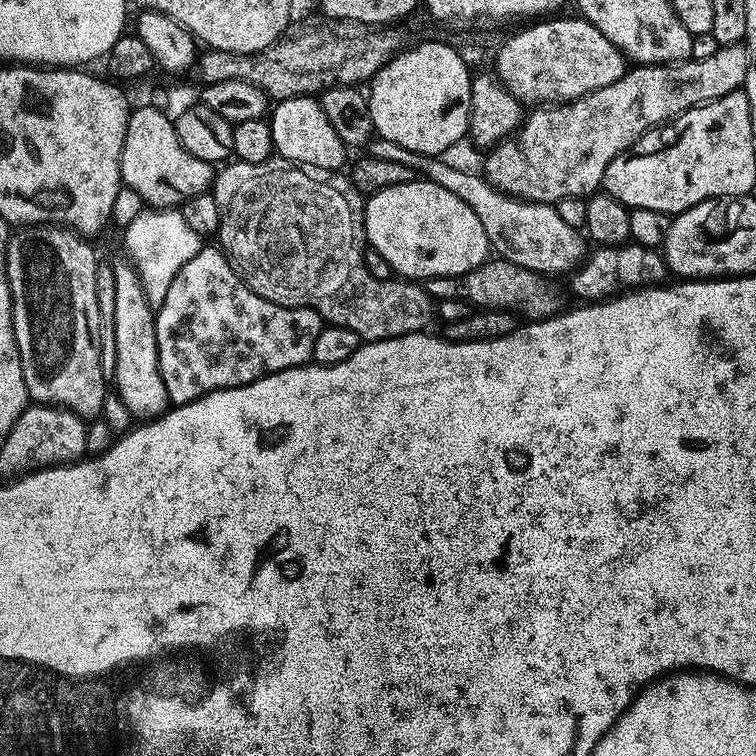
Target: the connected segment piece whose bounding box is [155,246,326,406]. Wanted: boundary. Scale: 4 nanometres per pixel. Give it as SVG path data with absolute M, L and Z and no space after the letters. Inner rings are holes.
M216 246L201 247L200 252L178 270L155 317L158 366L169 401L176 406L189 404L209 392L246 386L282 370L305 367L312 360L318 334L326 326L313 308L278 306L254 294L254 290L241 282L240 275L232 269L232 263Z

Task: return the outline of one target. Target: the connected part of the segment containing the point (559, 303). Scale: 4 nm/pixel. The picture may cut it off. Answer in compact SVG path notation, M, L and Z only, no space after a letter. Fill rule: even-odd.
M491 259L483 267L475 268L467 276L439 276L423 281L422 287L433 301L466 298L467 303L479 309L503 308L513 310L521 317L533 320L547 320L555 316L565 307L564 296L555 284L551 275L526 270L522 266L512 264L508 260ZM476 304L476 305L475 305ZM564 304L564 305L563 305ZM524 315L524 316L523 316Z

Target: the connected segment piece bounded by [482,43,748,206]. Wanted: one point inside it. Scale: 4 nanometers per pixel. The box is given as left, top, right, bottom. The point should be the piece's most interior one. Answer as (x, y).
(560, 150)

